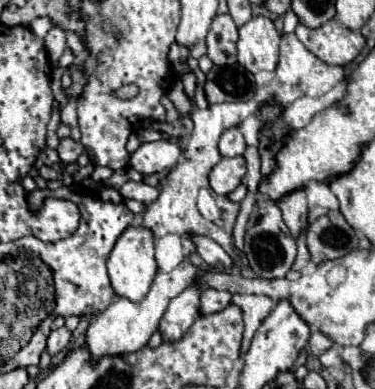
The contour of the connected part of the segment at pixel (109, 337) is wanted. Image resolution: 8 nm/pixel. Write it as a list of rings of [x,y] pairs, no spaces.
[[[183,262],[169,274],[157,272],[149,294],[141,302],[135,304],[135,302],[129,302],[127,298],[115,298],[105,312],[95,316],[95,320],[89,324],[89,328],[85,332],[85,346],[89,350],[91,362],[97,364],[101,358],[121,356],[121,354],[129,354],[129,352],[137,352],[137,350],[145,348],[151,334],[159,328],[159,320],[161,320],[163,312],[167,310],[171,298],[175,298],[189,284],[193,284],[195,274],[197,274],[197,268],[189,262]]]

